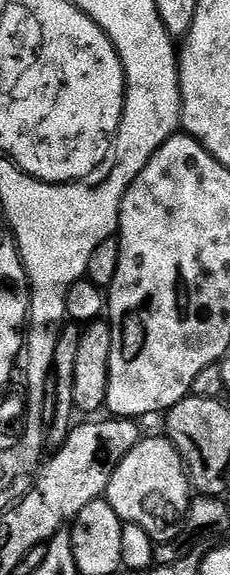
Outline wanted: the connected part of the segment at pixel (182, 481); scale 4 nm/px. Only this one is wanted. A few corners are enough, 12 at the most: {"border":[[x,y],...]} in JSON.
{"border":[[141,439],[104,499],[153,542],[173,539],[191,485],[173,443]]}

